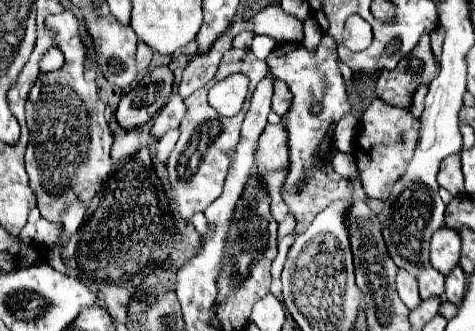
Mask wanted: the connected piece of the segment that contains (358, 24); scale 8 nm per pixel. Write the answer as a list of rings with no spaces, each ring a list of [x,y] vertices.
[[[350,16],[344,28],[344,45],[355,45],[355,51],[365,50],[372,42],[372,28],[360,16]]]

